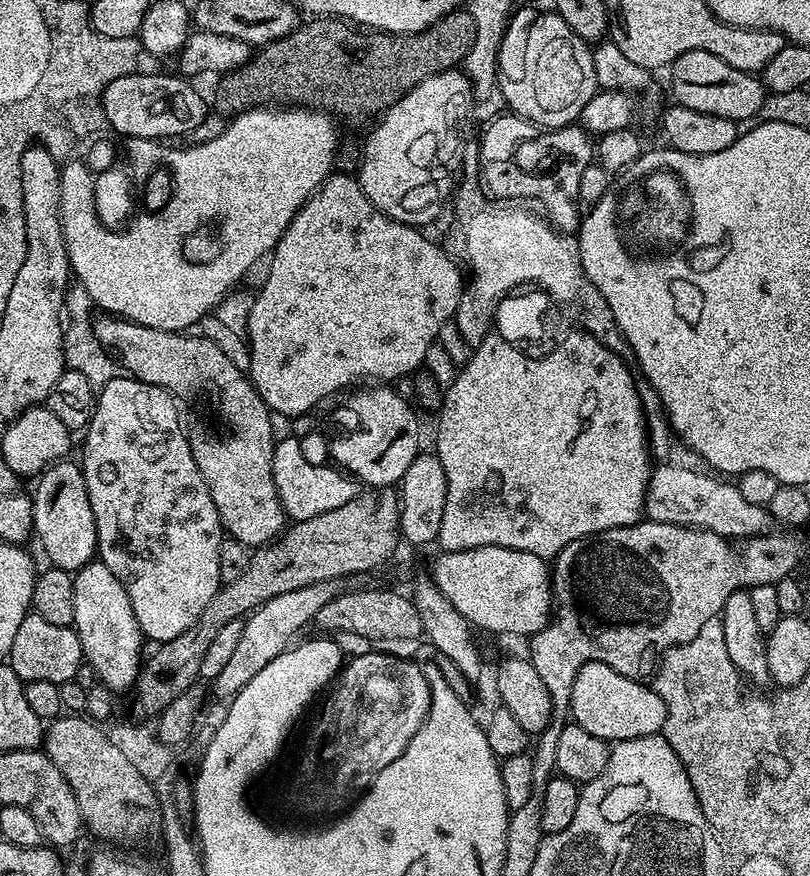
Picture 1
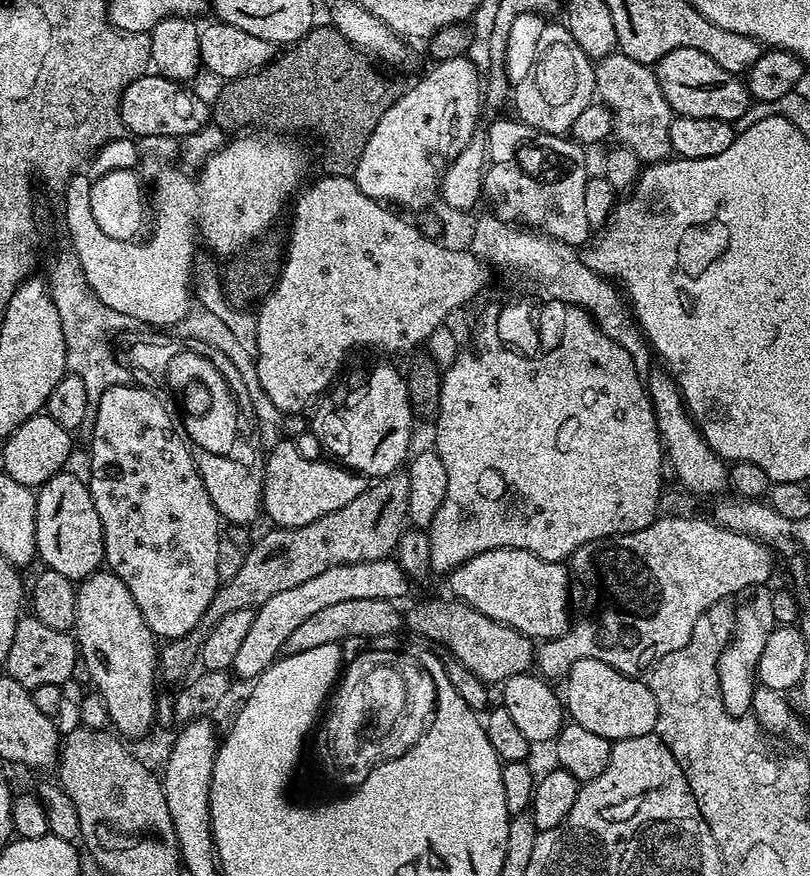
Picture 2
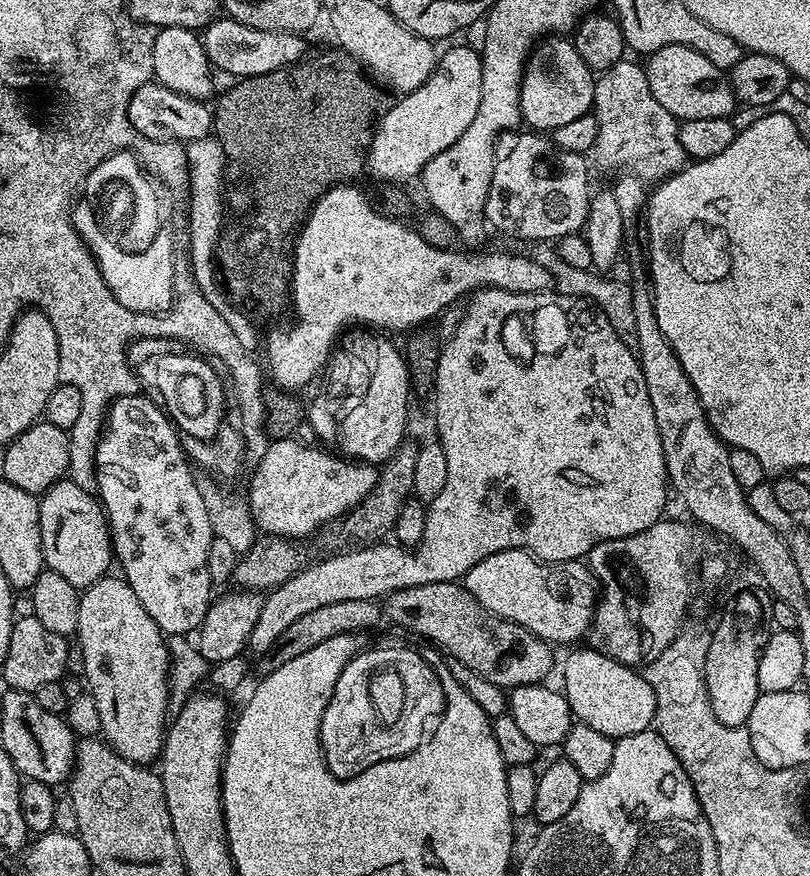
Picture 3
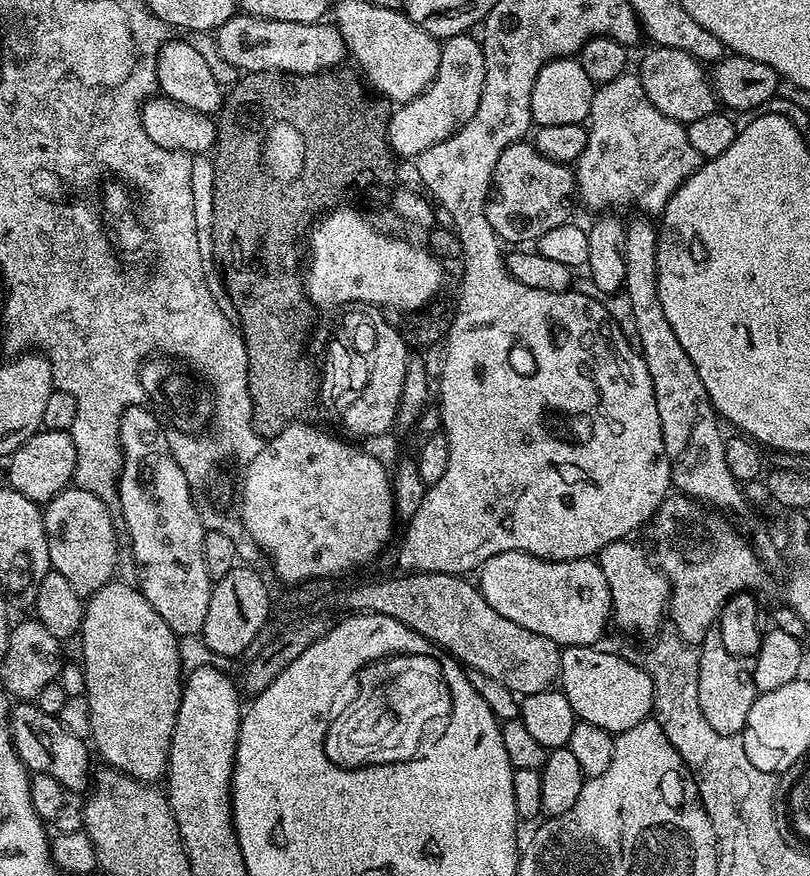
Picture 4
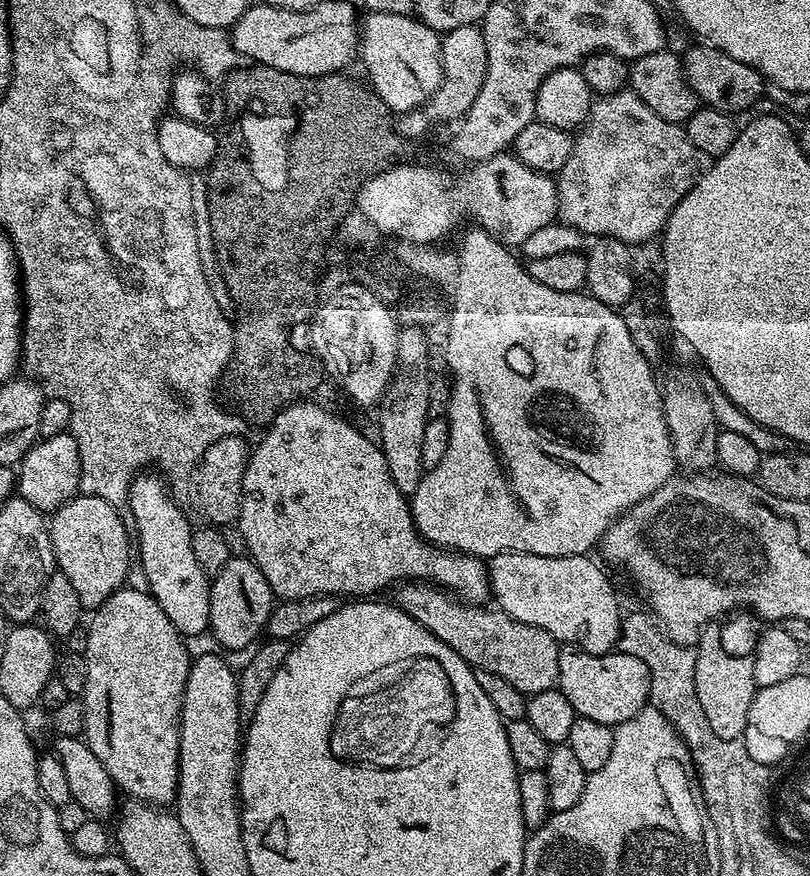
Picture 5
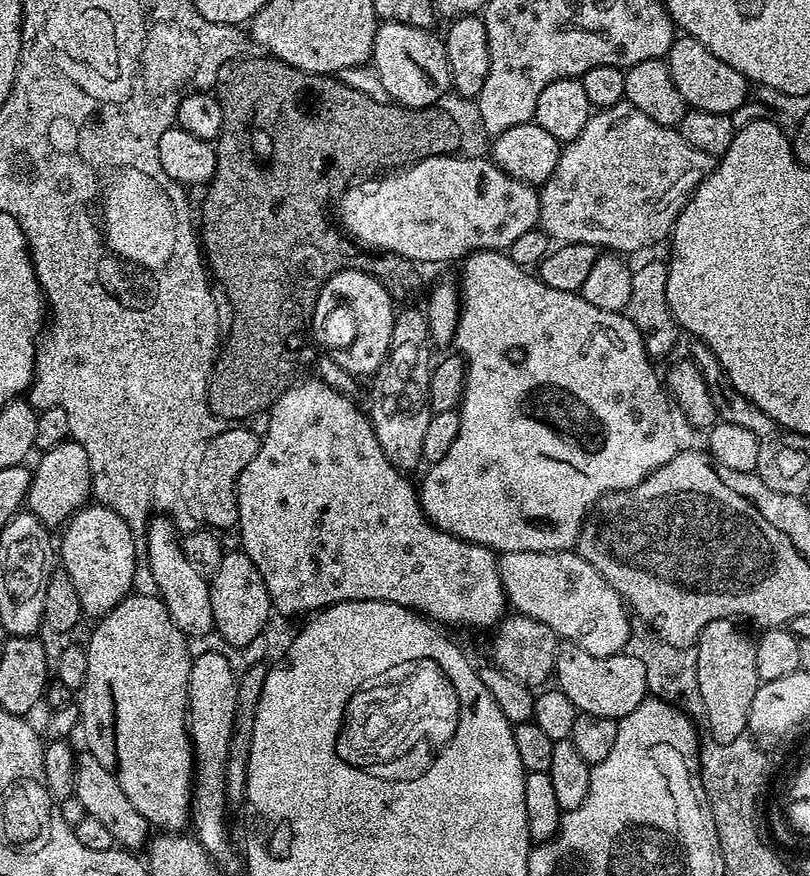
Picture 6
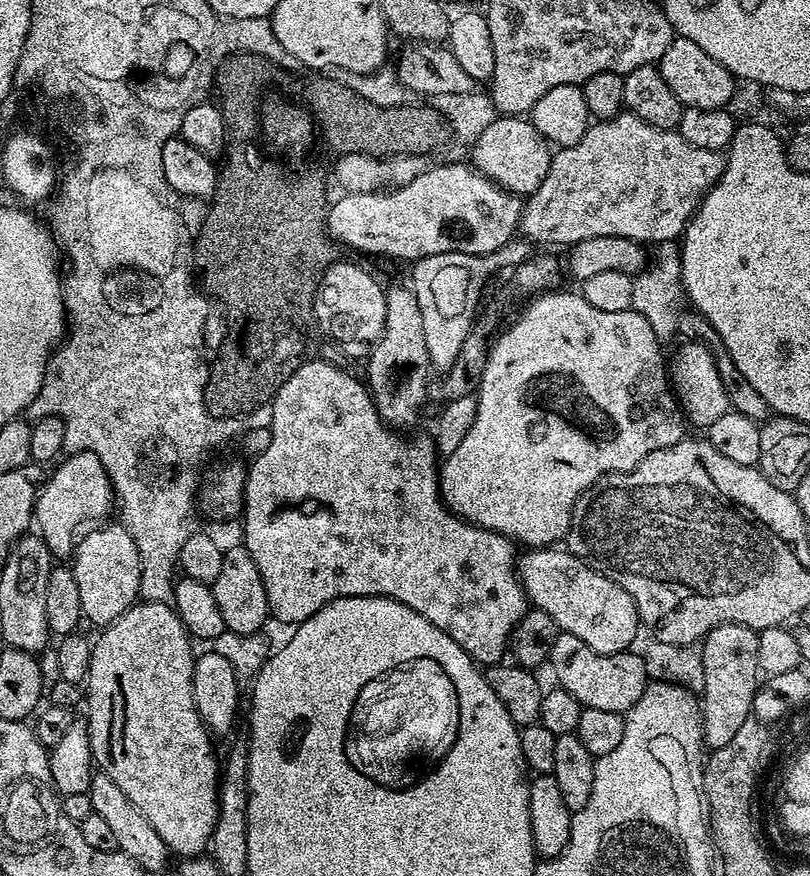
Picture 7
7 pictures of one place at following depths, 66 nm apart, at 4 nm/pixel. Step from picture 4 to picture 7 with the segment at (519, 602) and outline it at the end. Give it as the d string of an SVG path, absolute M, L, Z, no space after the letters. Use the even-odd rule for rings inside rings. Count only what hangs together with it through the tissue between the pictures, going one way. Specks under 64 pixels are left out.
M555 547L528 550L519 557L518 575L524 588L527 603L532 608L541 608L550 614L559 631L574 634L574 638L582 638L590 650L598 654L618 654L629 651L637 643L636 631L641 631L640 615L634 606L634 598L622 590L610 578L606 578L598 570L594 570L586 562L582 562L575 554L567 550L561 552Z

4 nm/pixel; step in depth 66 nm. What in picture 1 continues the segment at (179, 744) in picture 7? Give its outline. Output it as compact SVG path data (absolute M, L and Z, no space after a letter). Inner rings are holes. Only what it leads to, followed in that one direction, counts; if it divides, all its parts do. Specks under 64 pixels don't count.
M93 558L89 564L82 566L73 575L74 582L74 618L72 627L78 634L78 642L84 651L84 658L96 672L96 678L105 688L112 689L113 693L120 694L123 688L131 689L138 680L142 667L140 651L146 645L146 637L140 631L138 622L134 618L134 606L130 606L130 594L126 594L126 586L110 574L110 569L99 558Z

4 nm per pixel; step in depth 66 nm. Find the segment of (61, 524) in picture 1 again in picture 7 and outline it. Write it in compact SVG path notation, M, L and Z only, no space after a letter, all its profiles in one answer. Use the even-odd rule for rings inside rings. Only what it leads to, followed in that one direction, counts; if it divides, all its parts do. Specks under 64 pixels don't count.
M119 522L107 524L93 527L88 530L93 532L85 531L79 537L74 549L74 559L70 564L74 582L78 582L82 616L88 618L93 626L113 624L122 614L126 614L126 610L130 610L133 604L137 603L140 595L138 546L123 524Z

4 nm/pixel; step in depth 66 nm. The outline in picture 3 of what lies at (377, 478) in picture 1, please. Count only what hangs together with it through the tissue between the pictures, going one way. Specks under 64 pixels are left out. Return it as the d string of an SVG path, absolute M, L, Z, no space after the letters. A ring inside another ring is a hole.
M348 330L341 335L327 365L328 381L316 396L316 403L306 408L306 420L312 424L317 437L337 453L373 466L388 461L409 431L408 398L410 385L408 366L403 351L392 345L387 335L376 330Z

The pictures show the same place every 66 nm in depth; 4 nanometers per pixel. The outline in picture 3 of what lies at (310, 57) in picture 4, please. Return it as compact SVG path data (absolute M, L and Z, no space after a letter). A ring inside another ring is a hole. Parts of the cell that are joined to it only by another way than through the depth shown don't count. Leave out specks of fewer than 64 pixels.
M217 18L203 29L202 39L208 55L208 63L213 69L229 72L233 78L243 78L258 74L270 74L279 68L286 68L305 59L305 37L290 32L271 32L270 30L254 30L250 26L242 26L242 22Z

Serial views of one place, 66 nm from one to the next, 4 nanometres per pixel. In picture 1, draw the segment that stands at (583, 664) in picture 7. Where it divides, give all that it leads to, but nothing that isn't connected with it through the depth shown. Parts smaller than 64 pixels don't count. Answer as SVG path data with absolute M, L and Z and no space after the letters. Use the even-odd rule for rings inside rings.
M590 662L582 666L582 670L578 670L578 678L574 678L571 719L582 726L582 730L590 730L590 734L609 742L663 733L666 702L662 702L655 687L648 685L647 688L646 685L618 674L618 670L602 662Z

